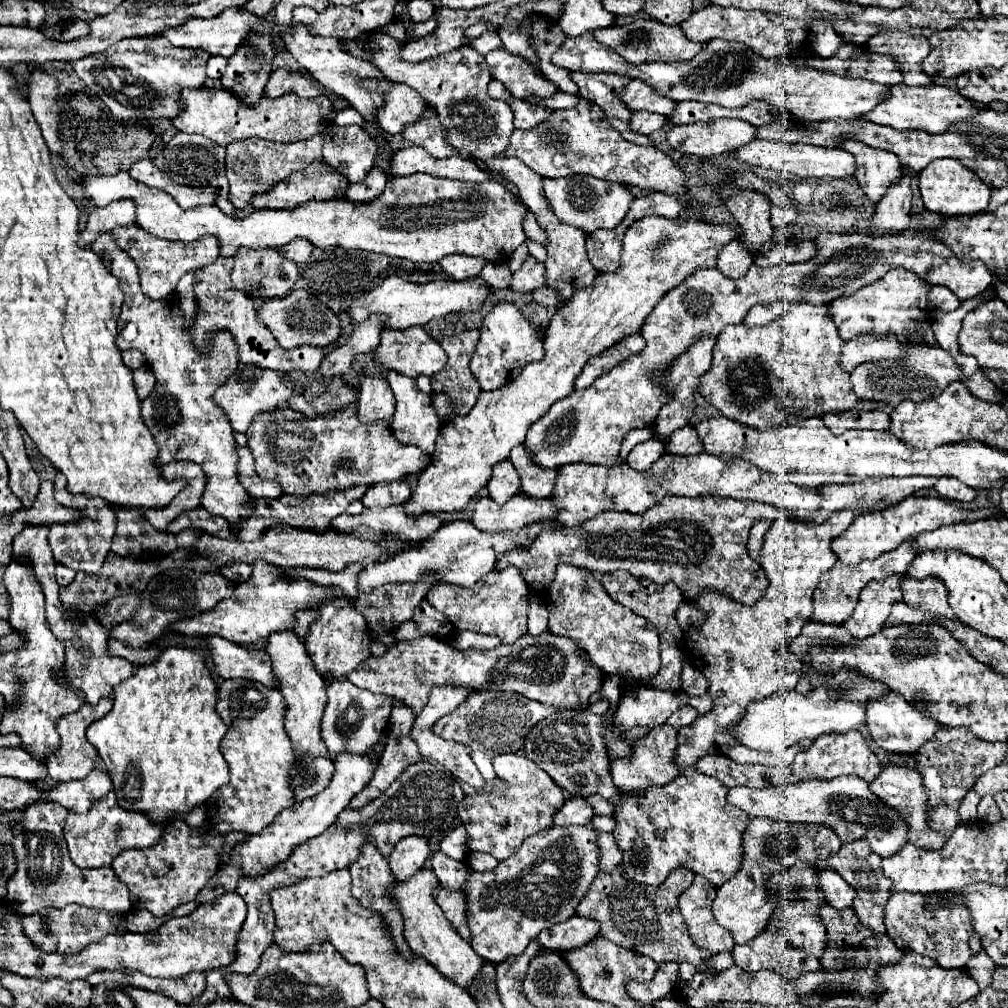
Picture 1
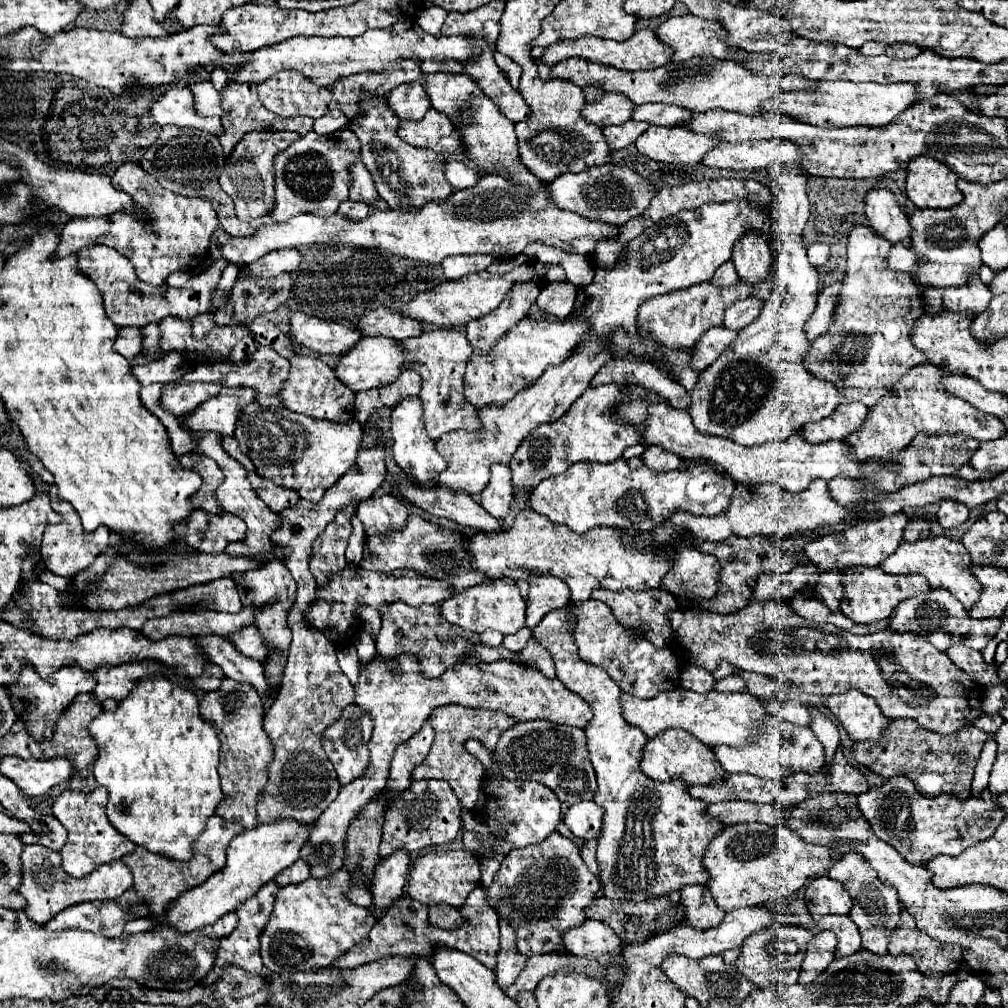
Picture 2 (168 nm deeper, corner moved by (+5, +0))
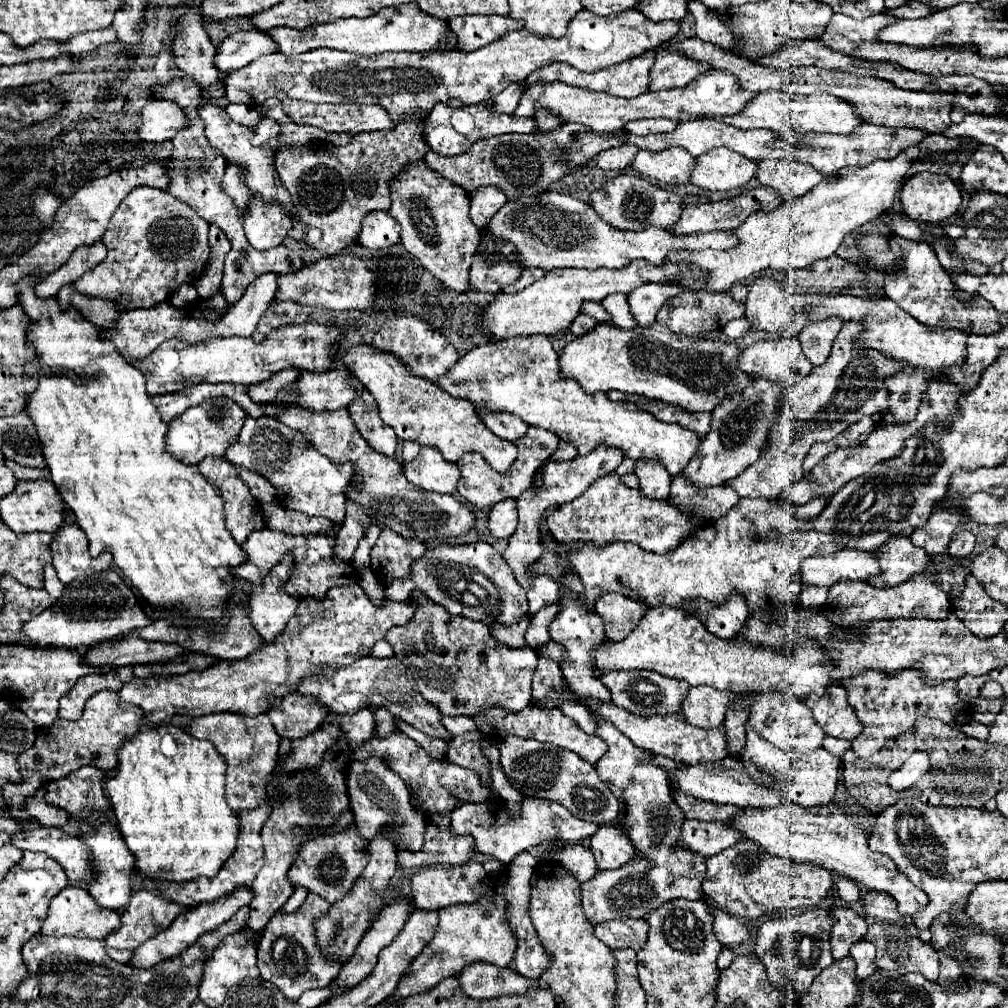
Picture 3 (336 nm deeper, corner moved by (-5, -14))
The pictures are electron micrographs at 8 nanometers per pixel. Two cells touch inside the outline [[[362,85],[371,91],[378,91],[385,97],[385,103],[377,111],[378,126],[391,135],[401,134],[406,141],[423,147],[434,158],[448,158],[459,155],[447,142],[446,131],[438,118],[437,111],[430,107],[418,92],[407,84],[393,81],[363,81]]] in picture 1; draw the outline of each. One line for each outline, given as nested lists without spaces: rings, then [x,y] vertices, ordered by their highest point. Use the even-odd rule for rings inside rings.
[[[371,79],[363,81],[362,85],[384,95],[385,103],[377,111],[377,121],[378,126],[391,135],[402,135],[406,126],[418,122],[430,108],[430,104],[407,84]]]
[[[433,107],[427,109],[418,122],[406,126],[402,136],[409,143],[423,147],[434,158],[459,155],[459,151],[453,149],[447,142],[446,131]]]

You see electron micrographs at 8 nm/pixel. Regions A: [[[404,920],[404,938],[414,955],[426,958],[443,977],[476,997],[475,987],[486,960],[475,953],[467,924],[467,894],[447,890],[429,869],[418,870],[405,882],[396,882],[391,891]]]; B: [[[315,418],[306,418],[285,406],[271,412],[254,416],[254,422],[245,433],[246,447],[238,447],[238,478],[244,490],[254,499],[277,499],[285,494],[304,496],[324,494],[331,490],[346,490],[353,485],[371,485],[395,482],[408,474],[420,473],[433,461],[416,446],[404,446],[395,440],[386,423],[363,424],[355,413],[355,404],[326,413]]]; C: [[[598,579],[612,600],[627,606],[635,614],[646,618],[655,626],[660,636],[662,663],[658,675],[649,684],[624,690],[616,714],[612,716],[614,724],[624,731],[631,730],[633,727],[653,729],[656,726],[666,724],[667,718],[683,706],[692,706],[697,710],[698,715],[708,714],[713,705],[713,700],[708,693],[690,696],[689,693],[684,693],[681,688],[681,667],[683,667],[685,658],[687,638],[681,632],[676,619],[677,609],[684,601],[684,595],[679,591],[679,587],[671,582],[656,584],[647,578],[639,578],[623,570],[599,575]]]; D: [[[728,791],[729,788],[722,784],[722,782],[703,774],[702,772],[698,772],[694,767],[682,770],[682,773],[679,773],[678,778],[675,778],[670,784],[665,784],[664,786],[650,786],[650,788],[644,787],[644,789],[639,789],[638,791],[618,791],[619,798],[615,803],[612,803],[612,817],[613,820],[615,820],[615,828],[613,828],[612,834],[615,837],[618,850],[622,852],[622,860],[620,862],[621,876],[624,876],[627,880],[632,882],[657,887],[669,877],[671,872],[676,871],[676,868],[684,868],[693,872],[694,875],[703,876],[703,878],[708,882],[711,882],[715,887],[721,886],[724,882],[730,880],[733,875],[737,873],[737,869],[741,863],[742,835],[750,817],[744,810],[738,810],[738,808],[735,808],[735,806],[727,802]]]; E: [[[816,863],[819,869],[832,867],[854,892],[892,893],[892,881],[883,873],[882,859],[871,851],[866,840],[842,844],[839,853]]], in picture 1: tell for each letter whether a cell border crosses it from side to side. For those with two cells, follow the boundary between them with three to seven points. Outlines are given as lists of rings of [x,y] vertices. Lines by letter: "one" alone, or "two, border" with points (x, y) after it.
A: two, border (438, 883), (432, 891), (436, 904), (454, 929), (463, 938), (470, 941)
B: two, border (246, 447), (252, 453), (256, 473), (262, 479), (270, 479), (276, 482), (285, 493)
C: two, border (648, 685), (672, 691), (681, 689)
D: one
E: one

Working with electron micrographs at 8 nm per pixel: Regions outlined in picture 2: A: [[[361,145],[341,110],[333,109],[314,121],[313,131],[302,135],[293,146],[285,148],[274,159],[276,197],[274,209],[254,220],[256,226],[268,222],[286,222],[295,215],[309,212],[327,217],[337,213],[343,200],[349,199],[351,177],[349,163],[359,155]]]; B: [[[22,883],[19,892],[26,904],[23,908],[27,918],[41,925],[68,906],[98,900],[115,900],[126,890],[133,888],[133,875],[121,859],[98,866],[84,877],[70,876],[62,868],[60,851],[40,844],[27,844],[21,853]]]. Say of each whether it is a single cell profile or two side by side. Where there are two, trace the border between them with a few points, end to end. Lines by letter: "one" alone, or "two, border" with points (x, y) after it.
A: two, border (348, 125), (343, 125), (339, 129), (326, 134), (313, 131)
B: one

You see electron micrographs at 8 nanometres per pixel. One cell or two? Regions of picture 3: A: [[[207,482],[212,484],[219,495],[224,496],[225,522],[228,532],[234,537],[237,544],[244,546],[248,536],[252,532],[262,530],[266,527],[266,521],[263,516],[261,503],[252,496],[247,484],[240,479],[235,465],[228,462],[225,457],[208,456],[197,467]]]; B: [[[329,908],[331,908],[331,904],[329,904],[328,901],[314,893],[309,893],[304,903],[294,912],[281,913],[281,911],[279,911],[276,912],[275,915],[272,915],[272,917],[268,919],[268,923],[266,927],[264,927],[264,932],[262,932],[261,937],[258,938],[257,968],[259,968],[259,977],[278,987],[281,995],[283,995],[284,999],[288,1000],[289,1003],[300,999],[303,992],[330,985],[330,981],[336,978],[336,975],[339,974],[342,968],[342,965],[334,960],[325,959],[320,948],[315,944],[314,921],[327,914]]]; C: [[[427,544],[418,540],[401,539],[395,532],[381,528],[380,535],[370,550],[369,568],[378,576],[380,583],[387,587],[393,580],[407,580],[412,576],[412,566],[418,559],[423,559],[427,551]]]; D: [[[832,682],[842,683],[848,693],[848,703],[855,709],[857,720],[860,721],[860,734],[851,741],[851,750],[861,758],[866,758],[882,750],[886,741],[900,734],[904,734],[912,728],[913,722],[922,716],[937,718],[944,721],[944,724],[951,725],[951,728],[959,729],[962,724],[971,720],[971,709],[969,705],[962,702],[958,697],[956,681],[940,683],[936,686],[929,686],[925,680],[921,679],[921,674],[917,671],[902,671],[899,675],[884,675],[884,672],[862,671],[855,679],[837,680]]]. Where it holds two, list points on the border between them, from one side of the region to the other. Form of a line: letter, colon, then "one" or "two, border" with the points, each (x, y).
A: one
B: one
C: one
D: one

